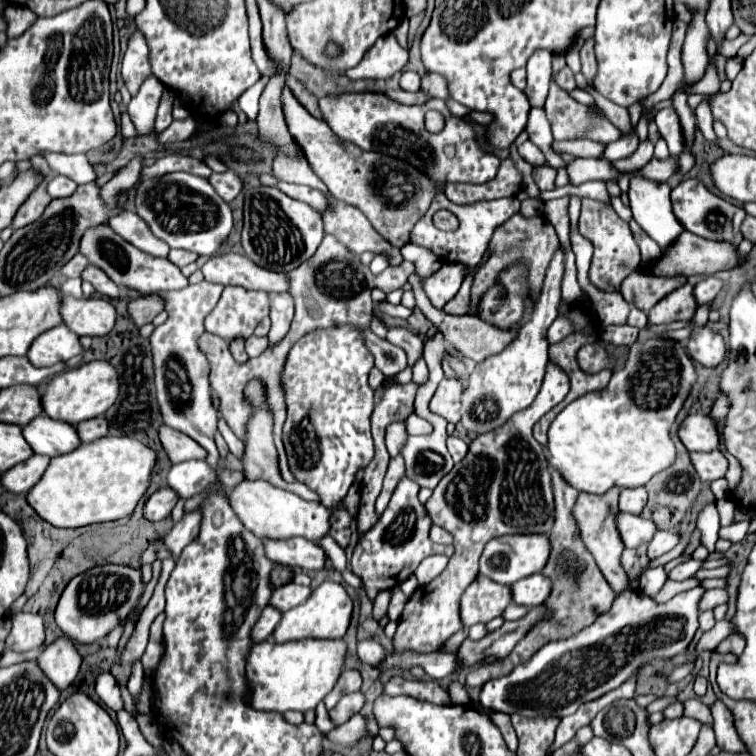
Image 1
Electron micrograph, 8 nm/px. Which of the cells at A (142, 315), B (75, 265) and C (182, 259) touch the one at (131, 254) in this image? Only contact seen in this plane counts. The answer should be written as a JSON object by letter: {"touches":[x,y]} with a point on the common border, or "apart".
{"A":{"touches":[149,293]},"B":{"touches":[85,257]},"C":{"touches":[173,262]}}

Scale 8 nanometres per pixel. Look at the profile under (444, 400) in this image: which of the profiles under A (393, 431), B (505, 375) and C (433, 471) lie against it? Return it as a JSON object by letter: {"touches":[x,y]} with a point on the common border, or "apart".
{"A":"apart","B":{"touches":[460,405]},"C":{"touches":[440,416]}}

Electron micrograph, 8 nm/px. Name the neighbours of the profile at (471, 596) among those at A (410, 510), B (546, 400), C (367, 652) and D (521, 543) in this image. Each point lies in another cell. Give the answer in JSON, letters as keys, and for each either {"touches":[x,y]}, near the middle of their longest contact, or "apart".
{"A":"apart","B":{"touches":[460,601]},"C":"apart","D":{"touches":[494,580]}}

